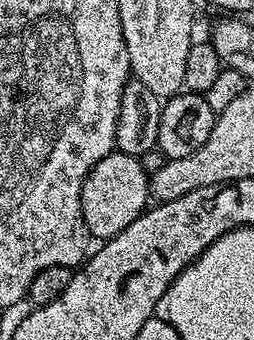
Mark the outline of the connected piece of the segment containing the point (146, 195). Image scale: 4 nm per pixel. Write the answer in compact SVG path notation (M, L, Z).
M114 152L103 156L95 168L83 180L81 189L81 211L90 235L97 240L114 238L127 224L145 213L151 202L149 175L141 163L140 157Z

